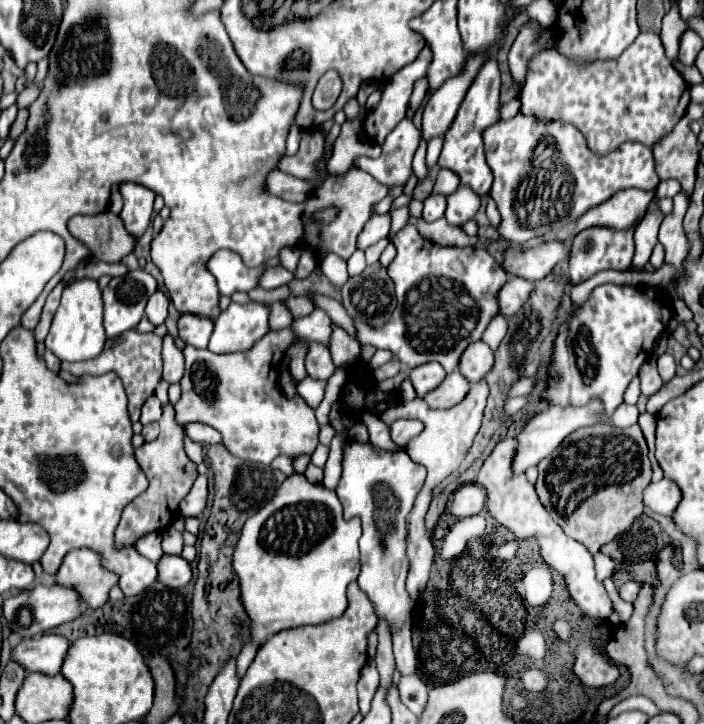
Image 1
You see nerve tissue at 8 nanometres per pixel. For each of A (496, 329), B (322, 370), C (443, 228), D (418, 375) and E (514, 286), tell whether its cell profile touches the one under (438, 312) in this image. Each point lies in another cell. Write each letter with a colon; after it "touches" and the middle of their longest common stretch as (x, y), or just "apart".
A: touches (488, 324)
B: apart
C: touches (437, 243)
D: touches (430, 362)
E: touches (498, 294)

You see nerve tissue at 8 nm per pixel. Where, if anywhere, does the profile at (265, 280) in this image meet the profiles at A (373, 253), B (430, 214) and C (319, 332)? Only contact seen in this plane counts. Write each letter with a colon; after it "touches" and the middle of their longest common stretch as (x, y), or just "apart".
A: apart
B: apart
C: apart

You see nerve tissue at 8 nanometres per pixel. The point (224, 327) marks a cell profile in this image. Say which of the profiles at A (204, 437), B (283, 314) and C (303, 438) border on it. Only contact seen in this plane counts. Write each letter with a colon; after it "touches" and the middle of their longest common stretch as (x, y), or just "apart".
A: apart
B: touches (268, 318)
C: touches (238, 351)

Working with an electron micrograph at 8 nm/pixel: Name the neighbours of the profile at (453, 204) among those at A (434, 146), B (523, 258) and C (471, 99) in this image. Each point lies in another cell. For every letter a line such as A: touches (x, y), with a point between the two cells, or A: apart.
A: apart
B: apart
C: touches (471, 190)

